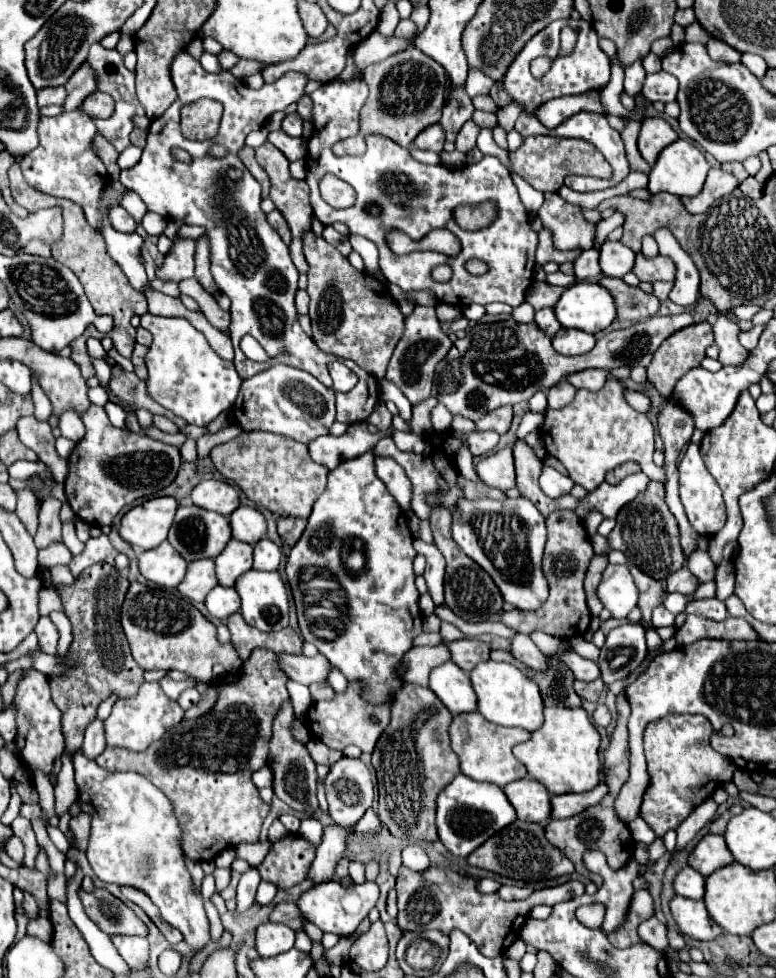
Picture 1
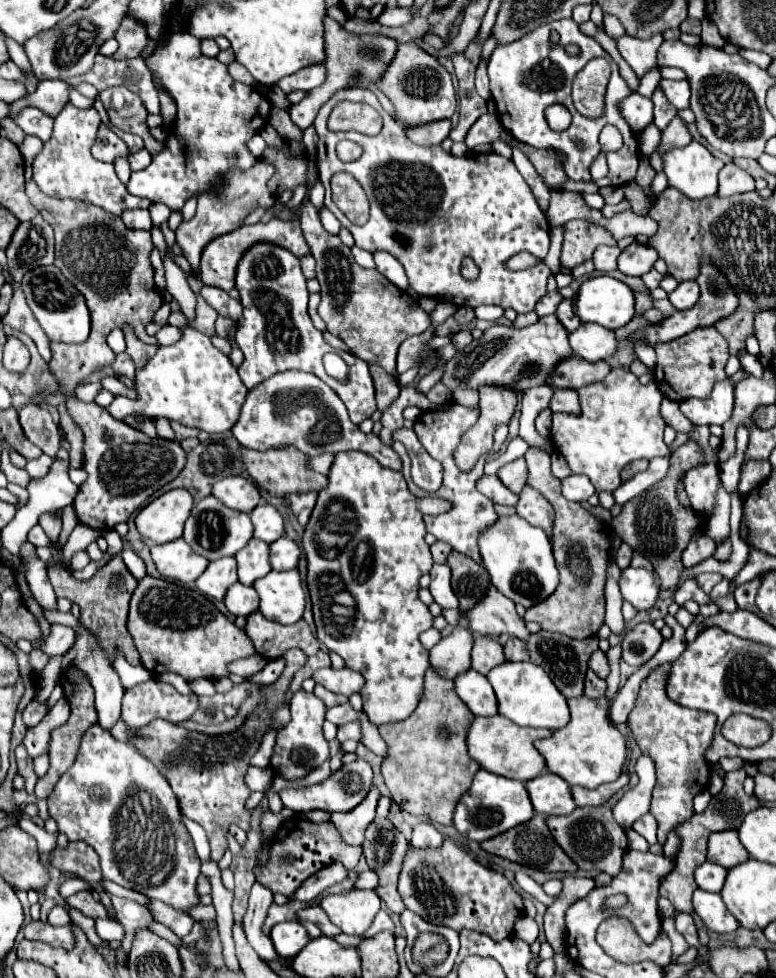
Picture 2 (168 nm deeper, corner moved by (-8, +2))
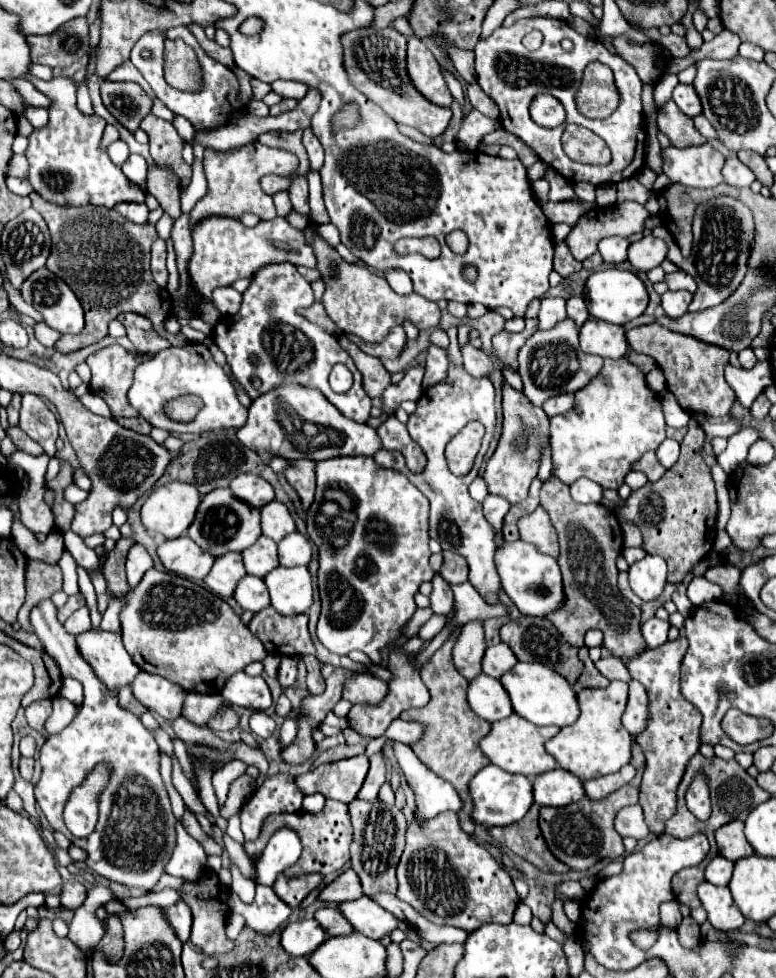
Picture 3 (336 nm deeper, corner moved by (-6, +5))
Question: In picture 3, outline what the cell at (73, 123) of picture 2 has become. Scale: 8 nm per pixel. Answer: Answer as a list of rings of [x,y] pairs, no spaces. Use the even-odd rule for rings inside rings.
[[[26,77],[30,79],[36,89],[40,89],[46,95],[52,95],[52,109],[50,109],[50,121],[48,125],[34,129],[34,133],[28,137],[30,139],[30,147],[26,151],[26,157],[30,161],[30,185],[34,187],[34,191],[56,205],[70,205],[70,207],[80,207],[80,205],[102,205],[102,207],[114,207],[116,203],[122,201],[134,201],[134,203],[144,203],[144,193],[140,187],[132,185],[132,181],[128,181],[128,177],[124,177],[124,173],[120,171],[120,167],[116,167],[108,153],[100,147],[102,143],[102,135],[104,135],[104,127],[106,121],[98,115],[94,117],[86,117],[76,109],[76,87],[72,85],[70,79],[64,77],[54,77],[50,81],[42,81],[36,77]]]

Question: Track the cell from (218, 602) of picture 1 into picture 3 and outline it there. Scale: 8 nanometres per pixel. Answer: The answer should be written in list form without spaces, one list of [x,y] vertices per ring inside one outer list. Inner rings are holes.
[[[246,575],[238,583],[234,591],[234,599],[244,611],[252,611],[252,613],[258,613],[270,605],[270,595],[268,595],[264,579],[254,577],[254,575]]]

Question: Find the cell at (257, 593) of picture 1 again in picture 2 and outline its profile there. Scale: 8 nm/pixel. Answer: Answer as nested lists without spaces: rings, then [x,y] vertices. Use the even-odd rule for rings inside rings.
[[[270,570],[266,576],[254,582],[254,590],[260,596],[258,610],[264,618],[280,624],[294,624],[302,618],[306,596],[300,584],[298,570]]]

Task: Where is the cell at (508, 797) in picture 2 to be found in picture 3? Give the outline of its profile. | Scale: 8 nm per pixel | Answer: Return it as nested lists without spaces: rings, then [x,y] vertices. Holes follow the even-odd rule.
[[[496,765],[484,767],[470,785],[470,793],[474,797],[474,821],[486,827],[510,825],[524,817],[524,813],[534,803],[532,799],[532,779],[524,775],[512,775]]]

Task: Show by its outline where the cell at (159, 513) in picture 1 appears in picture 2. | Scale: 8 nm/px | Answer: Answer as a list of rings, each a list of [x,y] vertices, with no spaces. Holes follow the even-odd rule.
[[[170,490],[138,512],[134,520],[136,528],[152,544],[172,542],[182,536],[184,522],[190,516],[192,504],[194,498],[188,490]]]

